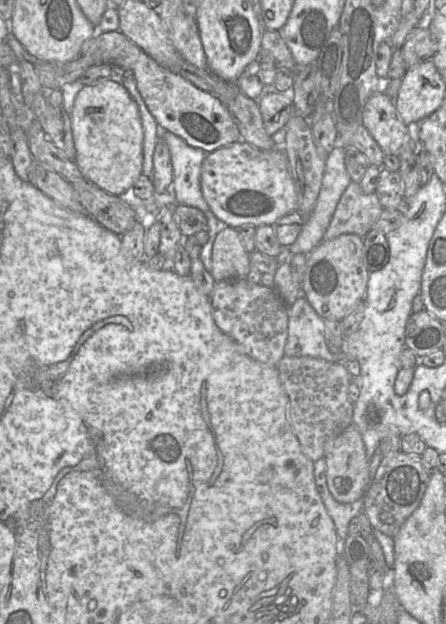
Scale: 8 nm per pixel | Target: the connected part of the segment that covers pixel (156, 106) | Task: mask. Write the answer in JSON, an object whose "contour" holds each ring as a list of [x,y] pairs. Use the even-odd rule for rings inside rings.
{"contour":[[[120,31],[95,33],[83,43],[80,55],[91,55],[95,60],[112,67],[131,70],[137,89],[157,124],[182,138],[188,145],[211,153],[231,143],[243,141],[234,118],[219,99],[160,66]]]}

